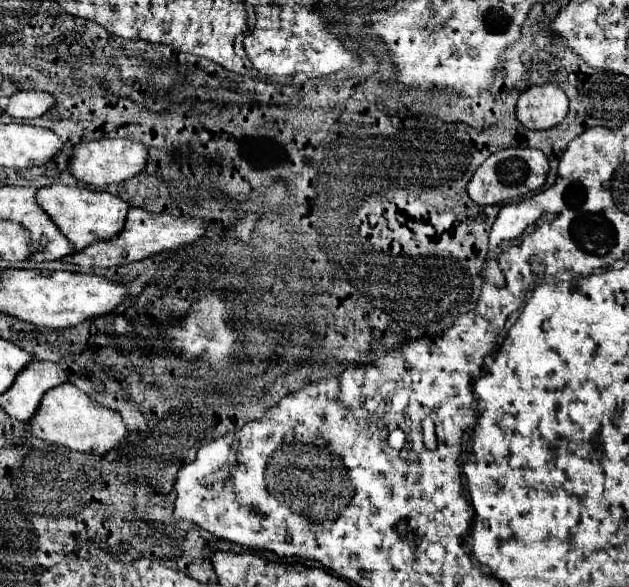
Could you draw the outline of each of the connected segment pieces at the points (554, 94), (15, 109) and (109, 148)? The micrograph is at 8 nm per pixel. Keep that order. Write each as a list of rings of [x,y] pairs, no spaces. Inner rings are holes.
[[[557,84],[531,86],[521,92],[515,116],[529,130],[547,130],[565,120],[569,100]]]
[[[19,90],[5,98],[3,110],[13,118],[37,118],[53,108],[53,98],[41,90]]]
[[[101,138],[101,140],[79,142],[73,150],[73,156],[71,156],[67,168],[77,180],[97,186],[97,188],[107,188],[111,184],[125,182],[125,180],[133,178],[135,174],[139,174],[145,168],[145,162],[147,162],[147,148],[143,144],[131,142],[131,140]]]

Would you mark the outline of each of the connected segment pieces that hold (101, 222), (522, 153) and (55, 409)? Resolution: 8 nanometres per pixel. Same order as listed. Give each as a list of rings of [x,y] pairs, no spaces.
[[[53,184],[37,190],[37,202],[45,210],[45,214],[55,222],[55,226],[61,230],[63,236],[73,242],[75,250],[83,250],[95,240],[109,240],[117,236],[125,224],[127,210],[129,206],[107,192],[93,192],[87,188],[77,188],[77,186],[63,186],[63,184]]]
[[[505,148],[491,154],[473,174],[467,184],[467,192],[477,204],[499,204],[517,196],[525,196],[529,192],[539,190],[545,184],[549,172],[547,156],[535,148]]]
[[[71,382],[59,384],[59,388],[51,388],[45,392],[39,410],[29,420],[29,426],[33,436],[39,436],[47,444],[57,444],[87,454],[105,454],[127,436],[127,428],[117,412],[93,402]]]

